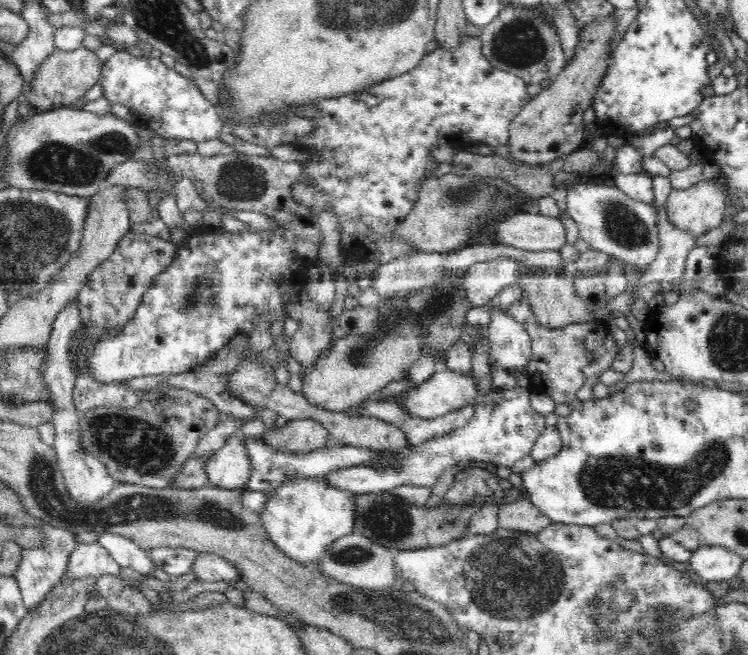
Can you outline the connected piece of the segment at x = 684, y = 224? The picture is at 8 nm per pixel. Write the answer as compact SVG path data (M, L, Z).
M721 173L717 178L697 182L688 189L674 189L670 192L667 198L667 216L674 228L687 230L694 238L697 238L722 224L729 188L727 188L727 182L723 187L720 187L718 184L719 178L723 178Z

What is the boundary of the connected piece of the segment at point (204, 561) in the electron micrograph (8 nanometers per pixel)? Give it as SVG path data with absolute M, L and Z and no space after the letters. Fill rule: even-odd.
M200 553L191 568L196 575L196 579L204 582L218 582L224 580L226 582L240 583L241 574L230 564L225 558L214 553Z

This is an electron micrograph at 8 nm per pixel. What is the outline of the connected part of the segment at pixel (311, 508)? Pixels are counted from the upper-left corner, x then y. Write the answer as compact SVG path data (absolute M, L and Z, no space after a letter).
M292 477L278 488L272 489L269 499L265 502L264 512L259 516L272 542L293 561L305 567L317 570L319 560L325 555L331 544L340 537L352 533L355 522L354 501L352 491L338 489L324 483L321 477Z

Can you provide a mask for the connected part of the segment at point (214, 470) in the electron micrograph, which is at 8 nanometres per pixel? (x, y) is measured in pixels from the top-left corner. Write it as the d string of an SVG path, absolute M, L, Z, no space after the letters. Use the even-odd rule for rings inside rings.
M236 430L230 438L223 444L223 448L218 450L205 464L205 475L210 485L225 489L242 490L251 473L250 457L246 453L246 446L243 443L243 435Z

